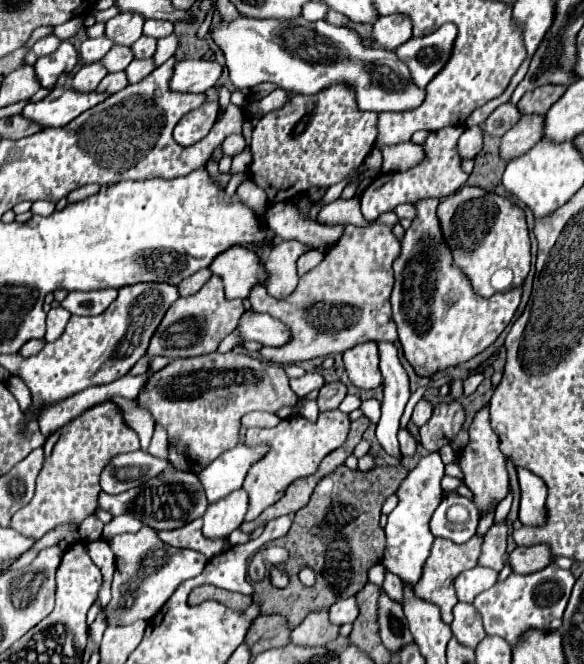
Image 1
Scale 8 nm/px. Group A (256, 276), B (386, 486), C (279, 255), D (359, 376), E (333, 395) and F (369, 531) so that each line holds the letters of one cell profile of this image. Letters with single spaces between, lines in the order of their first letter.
A
B F
C
D
E

